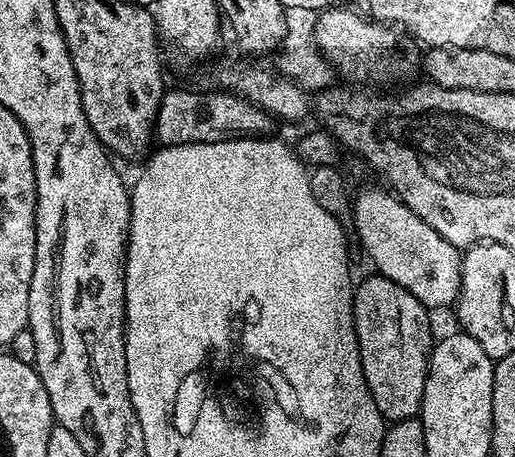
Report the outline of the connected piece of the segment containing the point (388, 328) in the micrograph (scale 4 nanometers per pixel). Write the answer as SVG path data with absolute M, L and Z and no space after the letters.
M378 273L371 276L353 291L353 306L355 308L355 332L361 357L361 369L367 382L369 393L383 414L384 420L414 419L420 414L427 380L427 361L431 358L431 319L428 308L424 307L413 293L401 289L393 280Z

